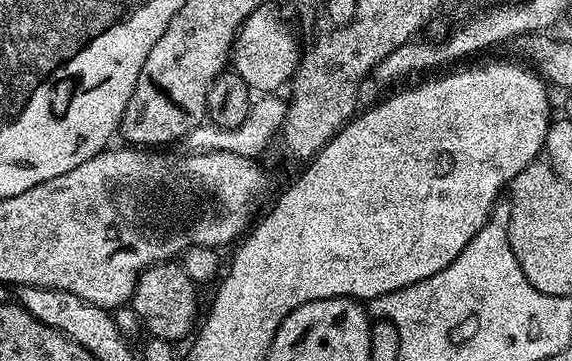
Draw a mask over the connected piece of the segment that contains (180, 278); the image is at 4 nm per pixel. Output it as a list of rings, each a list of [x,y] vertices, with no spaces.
[[[178,261],[159,262],[156,266],[148,266],[140,274],[129,305],[150,337],[175,344],[178,338],[185,337],[187,333],[190,335],[196,329],[200,314],[199,294],[195,290],[198,290],[197,284],[183,271]]]

